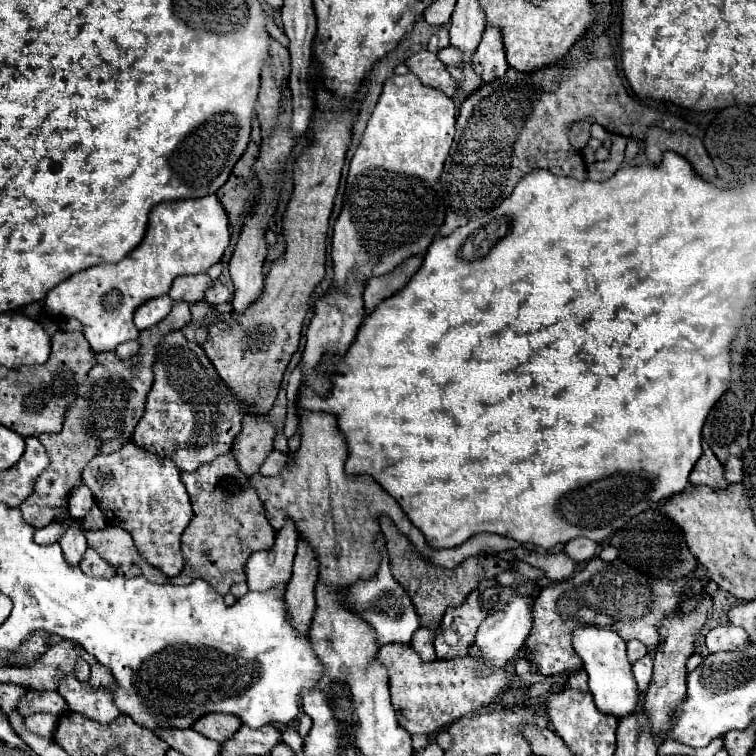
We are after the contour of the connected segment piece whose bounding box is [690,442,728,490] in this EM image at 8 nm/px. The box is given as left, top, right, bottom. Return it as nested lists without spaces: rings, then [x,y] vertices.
[[[704,442],[704,454],[696,462],[692,474],[690,474],[690,486],[708,486],[712,490],[722,490],[728,486],[724,478],[724,466],[718,462],[714,452]]]

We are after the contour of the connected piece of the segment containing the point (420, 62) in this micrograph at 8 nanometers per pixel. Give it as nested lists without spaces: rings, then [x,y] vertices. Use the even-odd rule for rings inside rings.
[[[422,50],[418,54],[412,54],[406,60],[406,66],[410,68],[410,72],[414,72],[422,80],[422,84],[432,86],[432,88],[438,88],[438,90],[442,90],[448,96],[454,96],[456,82],[446,72],[446,66],[438,60],[438,56],[434,52]]]

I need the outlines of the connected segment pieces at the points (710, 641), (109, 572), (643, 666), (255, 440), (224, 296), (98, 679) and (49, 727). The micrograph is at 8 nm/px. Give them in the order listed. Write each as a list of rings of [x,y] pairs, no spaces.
[[[734,624],[716,626],[706,634],[706,648],[710,654],[744,648],[746,642],[748,642],[748,634],[740,626],[734,626]]]
[[[94,548],[86,550],[84,558],[80,560],[80,568],[84,574],[96,576],[96,578],[112,578],[116,574],[114,566],[110,566]]]
[[[646,656],[646,658],[640,658],[634,666],[632,666],[632,672],[634,672],[634,678],[638,682],[638,688],[642,692],[648,690],[650,682],[652,682],[652,658]]]
[[[252,412],[244,416],[242,432],[232,448],[232,454],[236,454],[236,460],[244,470],[244,474],[252,476],[258,472],[260,464],[274,450],[272,446],[274,438],[276,438],[276,426],[268,416]]]
[[[216,282],[216,284],[208,290],[208,294],[206,294],[206,302],[212,304],[212,306],[232,302],[232,292],[230,292],[222,282]]]
[[[96,662],[96,664],[92,664],[90,682],[92,682],[94,686],[104,686],[104,684],[108,684],[108,678],[110,678],[110,674],[108,674],[108,670],[106,670],[106,668],[102,668],[98,662]]]
[[[36,712],[24,718],[24,724],[30,732],[44,736],[44,738],[54,738],[56,732],[56,724],[58,724],[58,716],[54,714],[46,714],[46,712]]]

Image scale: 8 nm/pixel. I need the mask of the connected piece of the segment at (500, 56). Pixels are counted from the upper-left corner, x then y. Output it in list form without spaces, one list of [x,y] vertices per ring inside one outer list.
[[[488,24],[484,28],[480,46],[474,54],[474,70],[478,70],[478,76],[482,78],[484,84],[502,78],[506,74],[508,62],[502,44],[502,30],[498,26]]]

